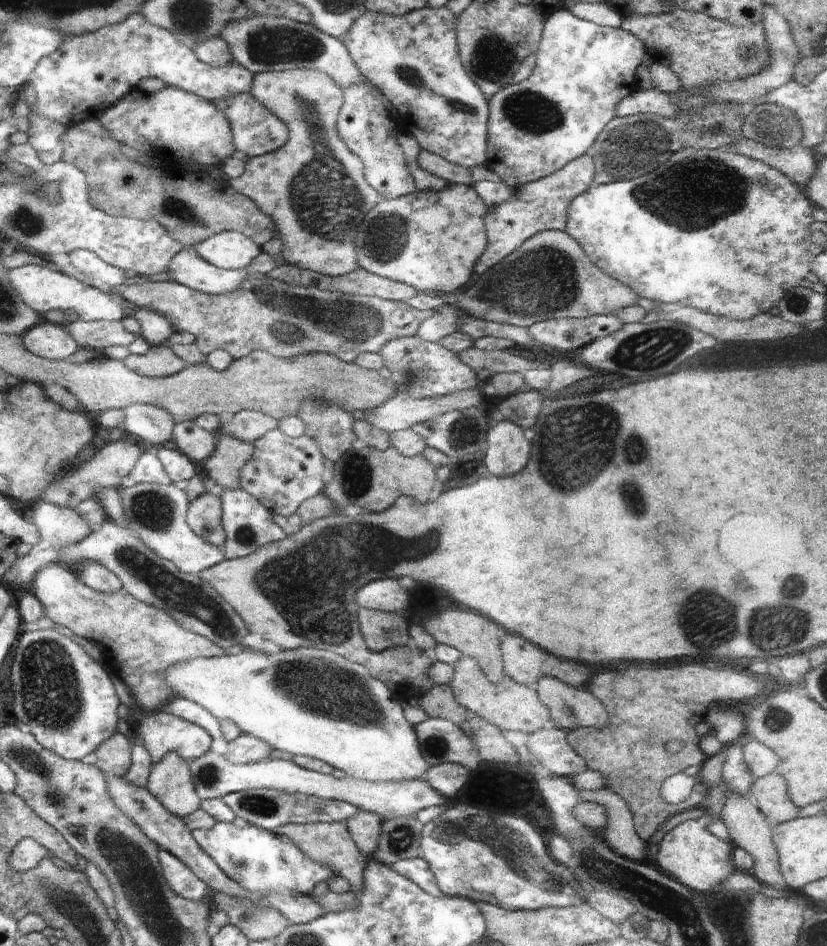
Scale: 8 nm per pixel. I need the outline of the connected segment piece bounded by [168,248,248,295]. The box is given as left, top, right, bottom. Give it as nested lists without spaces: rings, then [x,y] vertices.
[[[192,248],[180,250],[176,258],[170,260],[168,272],[178,284],[211,295],[225,295],[236,291],[248,276],[246,269],[221,269],[214,266]]]

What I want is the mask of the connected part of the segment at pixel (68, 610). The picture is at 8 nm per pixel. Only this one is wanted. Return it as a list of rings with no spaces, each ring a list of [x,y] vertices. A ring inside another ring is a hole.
[[[64,564],[46,565],[32,581],[31,592],[43,606],[44,616],[96,644],[106,663],[123,679],[128,678],[130,684],[126,685],[137,703],[131,714],[132,719],[148,711],[160,710],[166,701],[174,697],[173,690],[163,680],[163,672],[168,665],[184,662],[192,658],[192,654],[226,654],[215,642],[182,629],[169,614],[143,603],[123,588],[117,593],[94,590]]]

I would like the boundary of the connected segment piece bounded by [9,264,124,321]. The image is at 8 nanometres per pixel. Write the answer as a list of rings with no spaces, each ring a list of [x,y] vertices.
[[[24,265],[17,269],[11,269],[9,279],[17,293],[32,310],[42,314],[48,310],[74,310],[80,321],[122,321],[124,310],[120,304],[116,304],[108,293],[100,292],[92,286],[85,286],[73,277],[52,270],[48,265]]]

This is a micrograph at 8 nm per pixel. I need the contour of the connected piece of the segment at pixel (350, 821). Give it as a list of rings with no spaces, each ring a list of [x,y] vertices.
[[[358,812],[356,816],[348,817],[344,823],[352,840],[363,853],[370,855],[376,850],[380,836],[380,818],[376,814]]]

